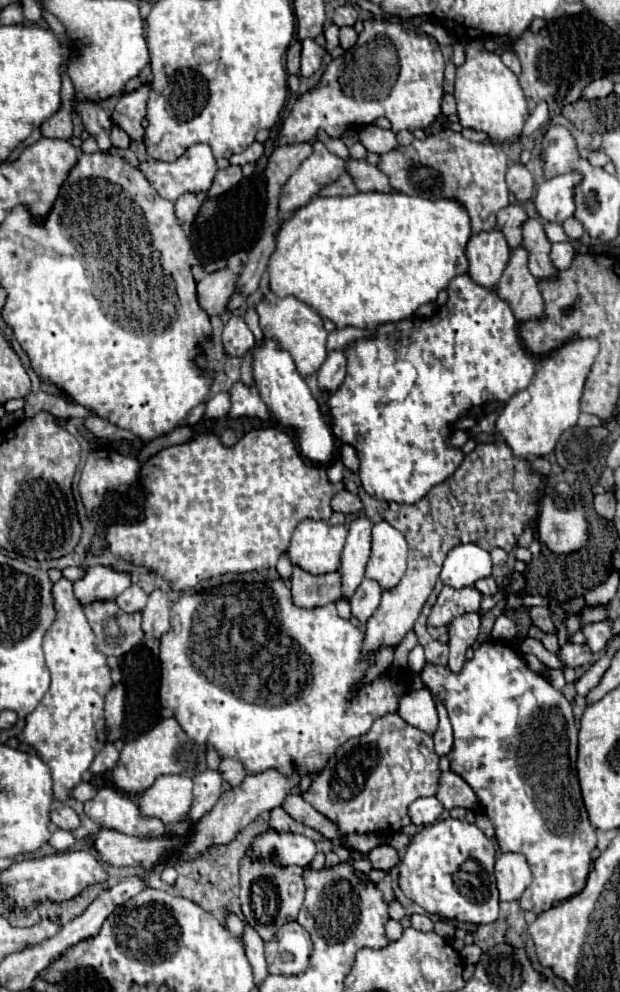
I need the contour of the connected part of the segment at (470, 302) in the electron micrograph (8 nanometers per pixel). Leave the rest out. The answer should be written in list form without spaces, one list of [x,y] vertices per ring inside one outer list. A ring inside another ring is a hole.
[[[461,274],[457,278],[453,278],[453,282],[447,288],[449,292],[449,300],[447,304],[443,304],[431,318],[407,318],[401,322],[387,322],[381,324],[373,330],[373,336],[369,338],[361,338],[351,342],[343,354],[347,358],[347,374],[345,374],[345,382],[339,386],[339,390],[335,394],[331,394],[325,402],[327,410],[329,410],[329,420],[331,420],[331,432],[333,436],[341,442],[341,444],[349,444],[357,450],[361,468],[359,468],[359,478],[361,478],[361,486],[369,496],[375,496],[377,500],[383,502],[401,502],[401,504],[413,504],[419,502],[433,486],[445,482],[445,478],[453,476],[453,472],[457,470],[457,466],[461,466],[465,454],[459,448],[453,448],[449,444],[449,438],[453,434],[453,428],[457,424],[459,418],[467,416],[469,410],[473,406],[483,406],[487,402],[507,402],[513,394],[517,394],[519,390],[525,390],[525,386],[529,386],[529,382],[533,380],[535,374],[535,366],[537,366],[537,358],[533,354],[529,354],[521,342],[521,338],[517,336],[519,328],[517,328],[517,318],[513,316],[513,310],[509,306],[507,300],[499,298],[497,290],[485,290],[483,286],[477,286],[469,274]],[[407,364],[415,370],[415,380],[409,384],[407,382]]]

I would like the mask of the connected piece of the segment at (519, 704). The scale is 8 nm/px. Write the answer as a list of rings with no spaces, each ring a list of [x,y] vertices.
[[[483,642],[477,650],[475,656],[471,660],[465,662],[463,670],[459,674],[449,672],[445,666],[437,666],[437,664],[425,664],[423,672],[421,672],[421,680],[425,684],[425,688],[429,688],[433,694],[437,694],[443,704],[447,706],[449,712],[449,720],[453,726],[453,750],[449,752],[449,762],[451,762],[451,770],[455,774],[459,774],[477,794],[481,806],[485,808],[487,816],[491,818],[493,826],[495,826],[495,838],[497,844],[501,846],[503,852],[519,852],[527,858],[531,872],[533,872],[533,882],[529,884],[529,888],[523,892],[519,904],[523,910],[533,910],[537,914],[553,908],[557,902],[565,902],[565,898],[571,898],[573,894],[579,894],[585,888],[589,870],[591,870],[591,852],[597,848],[597,836],[595,836],[595,828],[589,824],[587,818],[587,810],[581,798],[581,790],[579,790],[579,778],[577,778],[577,728],[575,728],[575,720],[573,720],[573,712],[571,712],[571,704],[565,700],[565,696],[561,692],[557,692],[543,676],[535,674],[529,670],[529,666],[517,656],[515,650],[511,650],[505,644],[499,642]]]

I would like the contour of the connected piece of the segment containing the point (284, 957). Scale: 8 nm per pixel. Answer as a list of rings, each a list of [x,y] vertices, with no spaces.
[[[287,922],[277,930],[275,938],[265,944],[269,974],[301,974],[309,966],[311,950],[309,932],[299,922]]]

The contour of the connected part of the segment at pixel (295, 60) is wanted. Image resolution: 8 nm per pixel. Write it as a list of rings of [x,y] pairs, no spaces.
[[[293,42],[287,50],[287,72],[299,74],[299,56],[301,56],[301,42]]]

